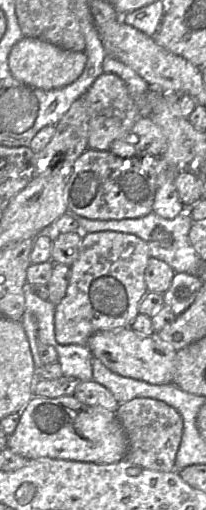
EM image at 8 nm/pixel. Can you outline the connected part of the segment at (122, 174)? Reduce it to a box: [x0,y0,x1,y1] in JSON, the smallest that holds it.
[65,148,169,220]

